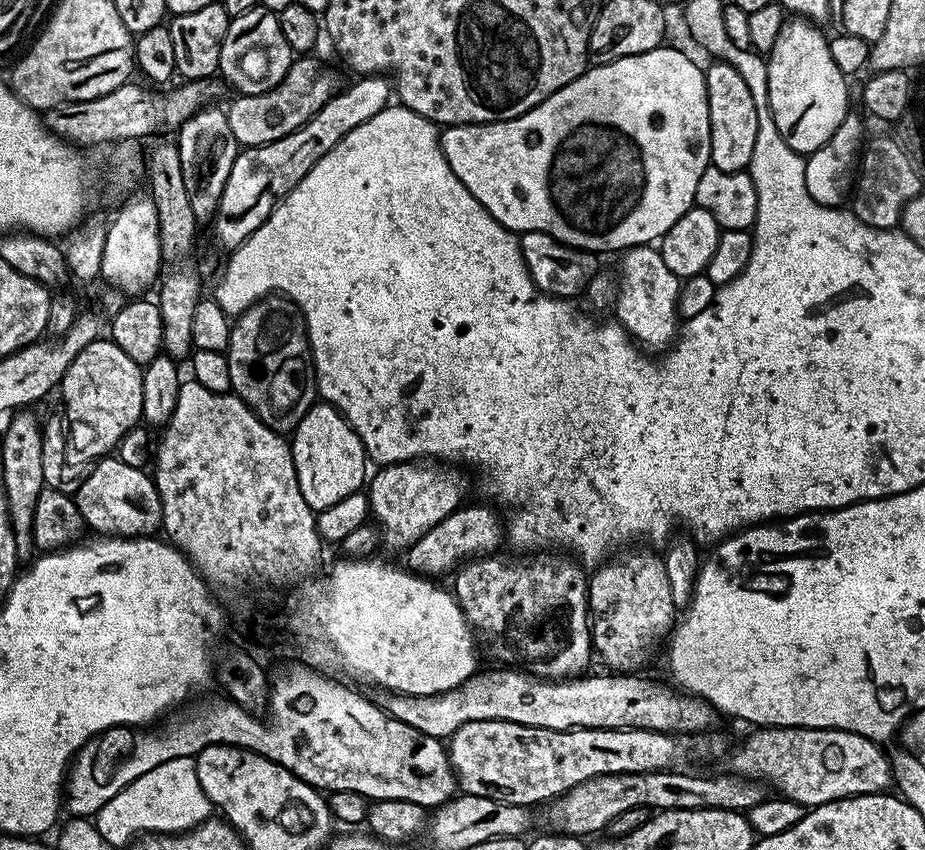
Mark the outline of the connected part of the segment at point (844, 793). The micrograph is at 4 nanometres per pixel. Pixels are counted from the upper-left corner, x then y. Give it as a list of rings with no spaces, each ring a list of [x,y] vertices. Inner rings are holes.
[[[757,727],[749,732],[748,741],[732,756],[731,771],[780,788],[783,799],[798,802],[805,809],[851,796],[887,793],[893,787],[889,753],[862,734],[837,728]]]

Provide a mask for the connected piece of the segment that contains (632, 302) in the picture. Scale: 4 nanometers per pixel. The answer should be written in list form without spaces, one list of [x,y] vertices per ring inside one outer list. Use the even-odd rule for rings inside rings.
[[[640,244],[636,248],[626,248],[619,260],[620,276],[615,277],[614,309],[616,308],[617,316],[615,319],[641,349],[667,349],[678,335],[678,298],[681,277],[675,276],[670,266],[662,262],[662,254],[656,246]]]

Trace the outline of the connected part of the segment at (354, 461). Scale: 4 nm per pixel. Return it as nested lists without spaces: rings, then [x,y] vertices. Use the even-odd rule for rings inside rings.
[[[327,402],[313,403],[308,413],[300,419],[298,426],[290,433],[294,470],[298,474],[298,490],[302,490],[302,498],[306,498],[306,506],[320,513],[334,502],[342,502],[342,498],[350,498],[350,494],[361,491],[365,487],[366,477],[370,472],[370,461],[364,452],[362,442],[350,422],[333,404]]]

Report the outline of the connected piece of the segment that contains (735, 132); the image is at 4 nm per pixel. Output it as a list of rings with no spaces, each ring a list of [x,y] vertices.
[[[715,62],[707,65],[704,81],[710,106],[711,167],[727,172],[743,172],[754,154],[754,142],[758,135],[758,110],[754,110],[754,98],[746,78],[734,70],[732,64]]]

